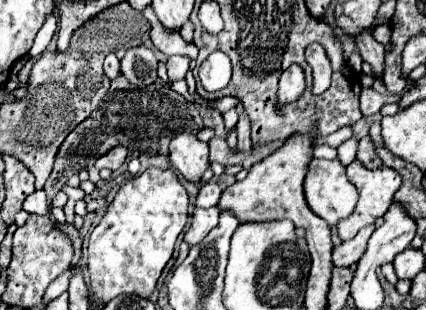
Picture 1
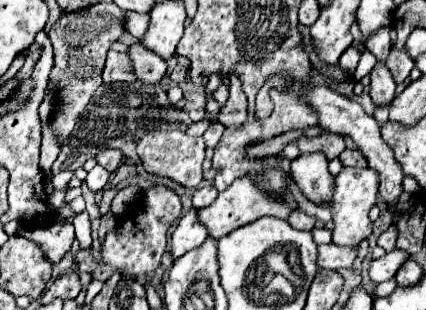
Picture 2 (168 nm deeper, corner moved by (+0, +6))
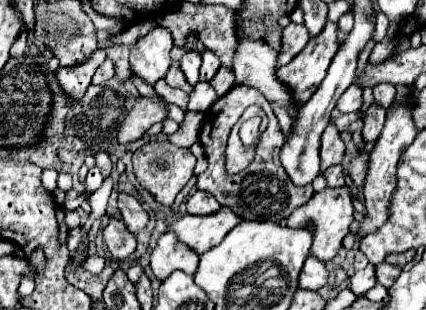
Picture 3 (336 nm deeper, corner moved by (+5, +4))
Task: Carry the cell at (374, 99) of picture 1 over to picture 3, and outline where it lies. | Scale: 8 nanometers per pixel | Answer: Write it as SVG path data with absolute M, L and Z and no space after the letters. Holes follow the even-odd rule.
M349 86L349 88L341 94L341 98L339 98L339 102L337 102L337 110L343 112L343 114L359 112L361 104L363 104L363 98L361 98L359 86Z

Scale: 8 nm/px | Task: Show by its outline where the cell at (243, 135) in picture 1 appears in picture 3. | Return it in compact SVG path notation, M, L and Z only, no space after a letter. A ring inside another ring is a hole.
M183 4L171 12L165 12L157 18L157 22L165 28L169 28L169 32L173 34L173 44L177 48L183 48L185 46L185 40L189 34L195 34L197 38L203 38L203 44L215 52L223 66L233 66L233 52L235 52L235 34L233 34L233 28L235 28L235 12L229 10L227 6L223 4Z

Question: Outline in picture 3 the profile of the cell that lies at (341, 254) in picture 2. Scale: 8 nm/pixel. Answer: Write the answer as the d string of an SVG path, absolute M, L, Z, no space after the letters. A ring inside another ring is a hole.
M309 256L303 264L303 272L299 274L299 288L301 290L319 290L327 284L327 268L317 258Z

